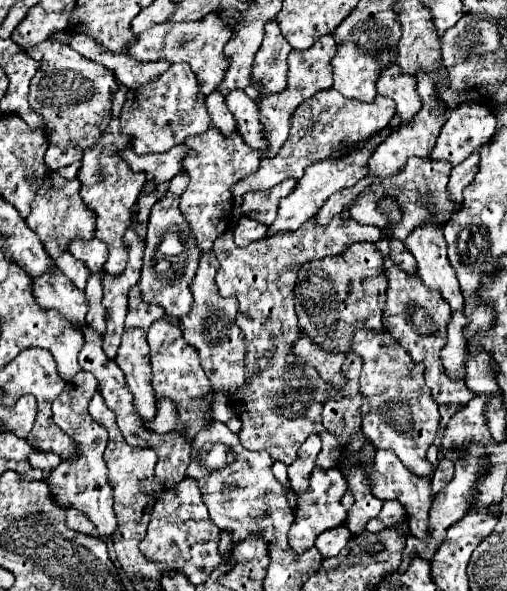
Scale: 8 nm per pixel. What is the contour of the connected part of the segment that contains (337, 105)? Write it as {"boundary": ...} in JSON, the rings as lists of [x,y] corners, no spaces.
{"boundary":[[[335,89],[317,91],[313,97],[309,97],[295,109],[293,117],[291,117],[289,137],[287,137],[285,145],[281,147],[279,155],[273,159],[263,159],[261,167],[255,173],[251,173],[249,177],[243,177],[241,181],[237,181],[233,185],[235,207],[241,205],[243,195],[249,191],[269,189],[289,177],[301,179],[303,171],[309,165],[327,159],[333,151],[341,151],[341,149],[347,149],[349,145],[357,145],[357,143],[369,139],[371,135],[381,131],[391,121],[393,115],[395,115],[395,109],[393,109],[393,101],[389,101],[389,97],[377,95],[373,103],[361,103],[357,99],[349,99],[341,93],[337,93]]]}

